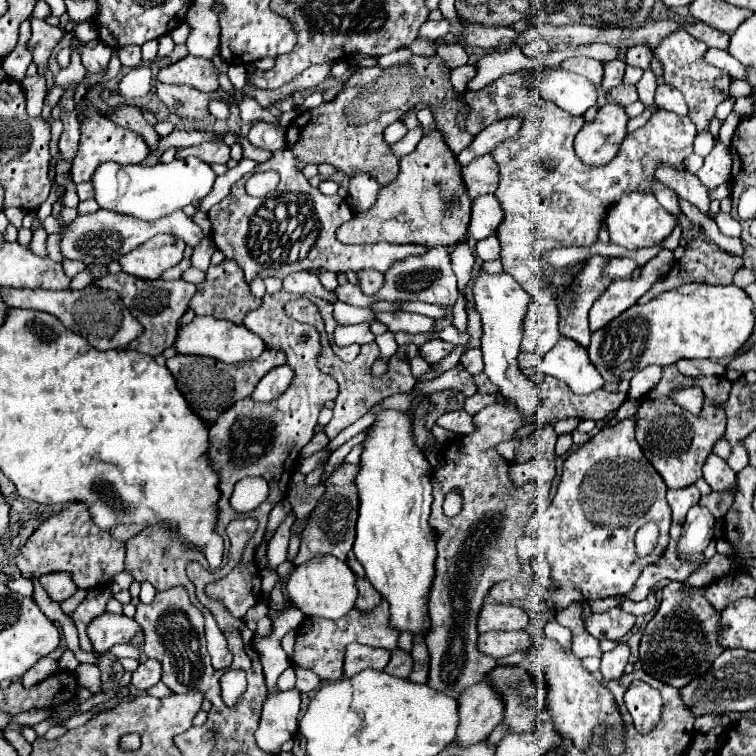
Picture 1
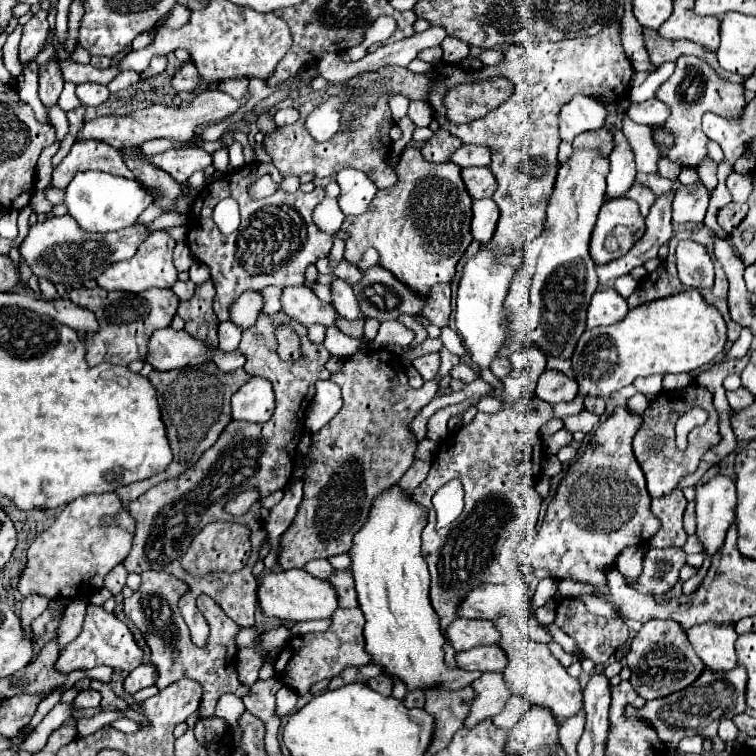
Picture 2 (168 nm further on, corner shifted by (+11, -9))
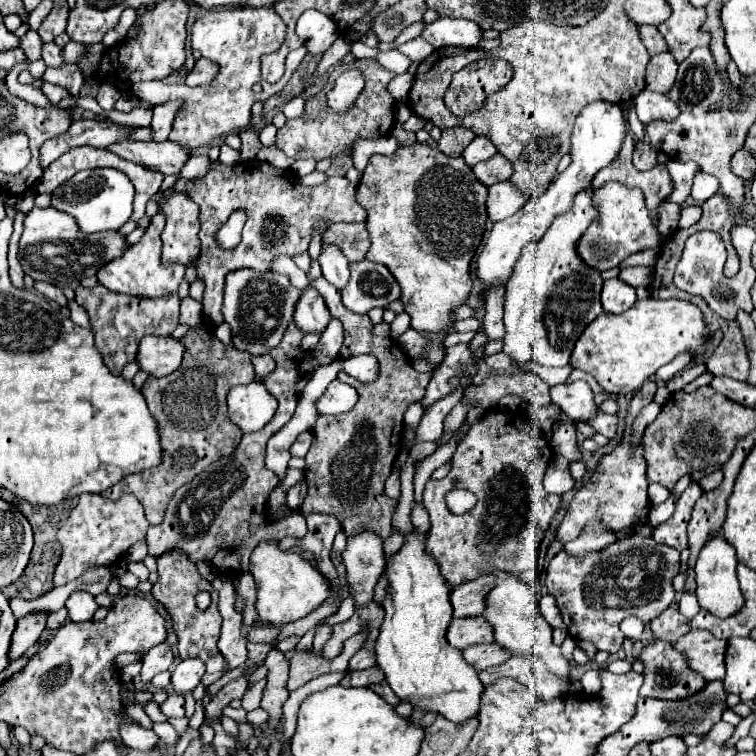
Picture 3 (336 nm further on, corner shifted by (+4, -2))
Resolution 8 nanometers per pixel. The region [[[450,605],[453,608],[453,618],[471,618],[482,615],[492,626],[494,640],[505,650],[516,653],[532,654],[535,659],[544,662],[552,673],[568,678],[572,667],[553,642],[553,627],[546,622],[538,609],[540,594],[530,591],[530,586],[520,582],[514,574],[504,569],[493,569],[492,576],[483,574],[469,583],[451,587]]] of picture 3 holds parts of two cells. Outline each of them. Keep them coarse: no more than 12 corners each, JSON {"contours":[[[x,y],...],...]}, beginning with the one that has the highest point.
{"contours":[[[493,569],[482,616],[495,642],[568,678],[572,662],[531,592]],[[483,574],[451,587],[453,618],[482,615],[494,579]]]}

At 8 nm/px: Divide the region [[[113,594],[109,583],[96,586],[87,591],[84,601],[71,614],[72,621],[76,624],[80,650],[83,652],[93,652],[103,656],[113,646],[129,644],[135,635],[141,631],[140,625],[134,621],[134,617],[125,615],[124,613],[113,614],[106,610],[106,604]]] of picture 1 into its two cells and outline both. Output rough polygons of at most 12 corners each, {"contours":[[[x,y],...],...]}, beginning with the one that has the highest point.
{"contours":[[[109,583],[87,591],[71,614],[80,650],[93,652],[87,626],[107,611]],[[108,611],[87,626],[93,653],[129,644],[134,617]]]}

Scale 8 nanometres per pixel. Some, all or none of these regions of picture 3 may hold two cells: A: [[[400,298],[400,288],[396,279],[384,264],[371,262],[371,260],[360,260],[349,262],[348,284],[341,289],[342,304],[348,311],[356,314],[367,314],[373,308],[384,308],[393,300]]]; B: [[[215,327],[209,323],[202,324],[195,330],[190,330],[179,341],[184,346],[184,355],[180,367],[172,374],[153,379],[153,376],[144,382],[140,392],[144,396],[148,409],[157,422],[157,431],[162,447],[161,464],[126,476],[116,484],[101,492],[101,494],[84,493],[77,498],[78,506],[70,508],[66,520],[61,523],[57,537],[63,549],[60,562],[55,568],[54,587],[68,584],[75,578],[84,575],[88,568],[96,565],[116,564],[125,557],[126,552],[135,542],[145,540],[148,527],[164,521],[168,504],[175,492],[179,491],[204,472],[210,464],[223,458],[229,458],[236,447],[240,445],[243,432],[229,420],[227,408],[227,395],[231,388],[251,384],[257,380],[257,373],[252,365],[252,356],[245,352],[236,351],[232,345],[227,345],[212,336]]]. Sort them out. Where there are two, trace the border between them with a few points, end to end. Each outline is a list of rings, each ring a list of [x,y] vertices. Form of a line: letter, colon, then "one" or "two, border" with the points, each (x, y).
A: one
B: two, border (100, 495), (117, 499), (122, 494), (131, 493), (143, 507), (144, 515), (151, 524)

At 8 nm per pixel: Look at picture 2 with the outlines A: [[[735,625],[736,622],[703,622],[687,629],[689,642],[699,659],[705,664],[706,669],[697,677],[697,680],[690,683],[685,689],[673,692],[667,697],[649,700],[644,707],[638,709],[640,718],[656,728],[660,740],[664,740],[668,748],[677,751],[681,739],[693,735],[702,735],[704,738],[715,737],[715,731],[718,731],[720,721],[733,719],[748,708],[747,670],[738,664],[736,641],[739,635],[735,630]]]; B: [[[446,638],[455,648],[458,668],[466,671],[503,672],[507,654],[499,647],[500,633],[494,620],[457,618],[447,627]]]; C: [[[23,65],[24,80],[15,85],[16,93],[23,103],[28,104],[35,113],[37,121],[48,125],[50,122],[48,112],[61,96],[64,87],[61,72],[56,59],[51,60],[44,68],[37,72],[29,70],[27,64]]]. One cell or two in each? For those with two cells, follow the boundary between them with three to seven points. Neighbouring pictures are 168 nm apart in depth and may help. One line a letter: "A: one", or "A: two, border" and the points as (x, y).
A: two, border (737, 665), (729, 670), (706, 669)
B: two, border (497, 644), (482, 644), (456, 652)
C: two, border (38, 71), (37, 95), (46, 111)

